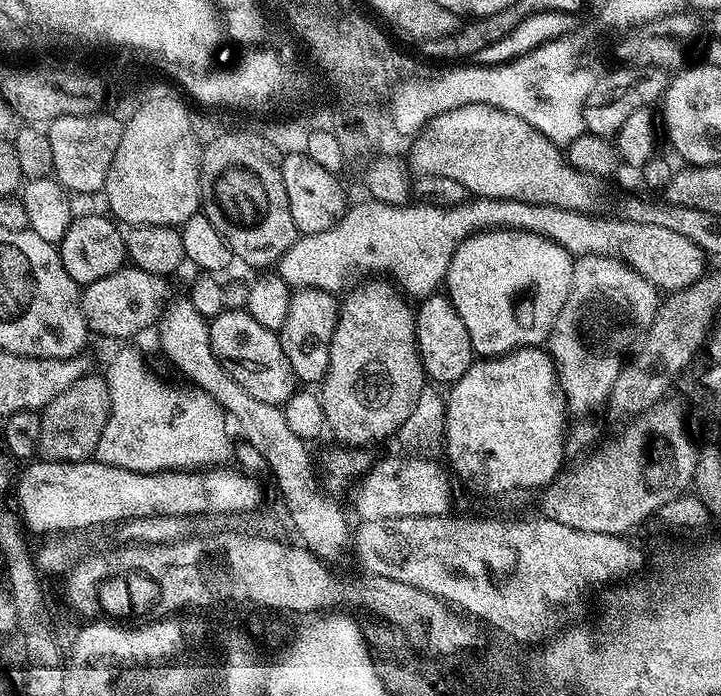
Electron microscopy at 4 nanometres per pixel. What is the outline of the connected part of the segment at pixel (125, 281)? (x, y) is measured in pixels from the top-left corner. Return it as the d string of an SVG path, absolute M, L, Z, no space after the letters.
M125 266L114 274L100 278L98 282L88 284L80 298L80 309L86 318L89 329L100 336L113 336L124 340L127 336L136 336L161 319L168 300L169 281L162 276L146 274L146 270Z

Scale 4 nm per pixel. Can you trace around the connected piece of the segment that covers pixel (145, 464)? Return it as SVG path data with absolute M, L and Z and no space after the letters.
M132 348L122 349L113 358L112 365L106 371L106 379L110 390L110 418L106 422L106 430L102 430L102 438L98 438L95 459L99 463L147 474L161 474L169 470L208 470L228 464L227 460L232 456L229 421L223 408L207 393L192 390L188 395L163 386L151 376L139 354Z

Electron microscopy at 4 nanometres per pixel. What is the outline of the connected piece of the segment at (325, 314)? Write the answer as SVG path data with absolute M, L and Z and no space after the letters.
M317 288L293 291L290 310L286 313L286 322L281 326L278 335L282 350L301 385L319 385L327 374L330 346L339 317L340 304L333 293L322 292Z

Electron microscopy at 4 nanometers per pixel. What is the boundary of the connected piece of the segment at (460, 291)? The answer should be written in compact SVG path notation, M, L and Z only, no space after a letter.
M501 228L491 232L478 232L476 235L464 240L458 246L458 250L452 256L452 261L448 267L446 277L446 295L452 301L454 310L458 310L458 318L462 318L462 323L466 325L466 334L470 334L473 353L480 358L502 357L508 352L517 352L520 348L534 348L543 345L552 332L554 322L570 294L572 285L572 266L574 257L562 246L550 242L545 236L530 234L529 232L519 232L509 228Z

